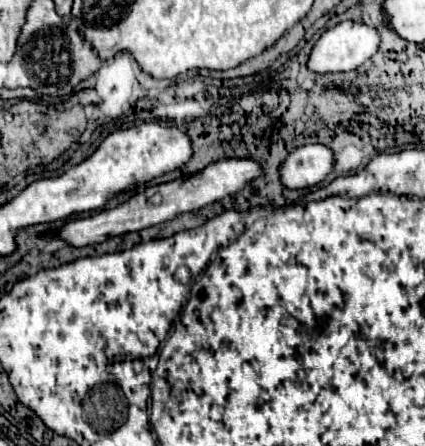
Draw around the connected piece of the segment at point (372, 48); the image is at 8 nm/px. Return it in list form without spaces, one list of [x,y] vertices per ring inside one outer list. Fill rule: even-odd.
[[[341,21],[339,25],[327,29],[321,39],[315,43],[311,57],[309,57],[309,69],[315,73],[333,73],[333,71],[351,71],[363,65],[367,59],[371,59],[379,49],[381,37],[375,27],[369,27],[365,23],[355,21]]]

